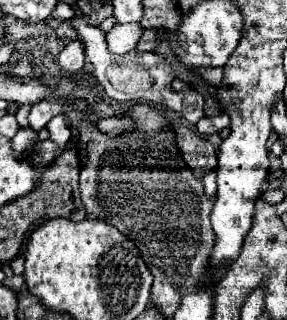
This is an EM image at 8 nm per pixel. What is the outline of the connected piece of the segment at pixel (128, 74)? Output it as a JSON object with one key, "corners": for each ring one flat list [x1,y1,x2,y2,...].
{"corners":[[77,16,73,20,75,30,79,32,81,42,85,44,85,54,89,56,89,62,95,68,95,76,99,80,99,84,105,88,107,96,117,100,117,102,139,102,139,100,147,100,147,102,155,102,155,104,163,104,171,110,177,110,183,114,183,118,187,118,191,124,195,124,201,116,204,116,204,99,199,92,195,92,193,88,183,88,179,92,175,92,171,88,171,82,175,80,173,74,173,66,159,54,153,52,127,52,123,56,113,54,107,48,107,40,105,40,105,32,101,32,99,28,93,28,85,22,83,16]]}

